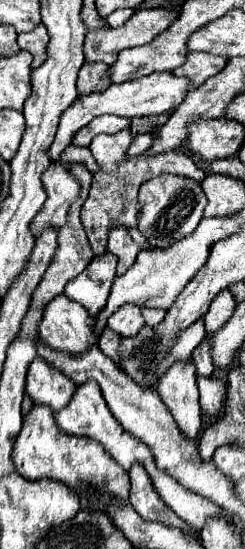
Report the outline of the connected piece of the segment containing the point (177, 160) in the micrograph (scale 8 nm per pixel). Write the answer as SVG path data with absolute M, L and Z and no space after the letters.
M122 130L122 132L112 134L112 136L106 136L106 134L96 136L92 140L92 144L88 146L92 150L96 164L98 164L98 172L92 174L92 186L90 186L86 202L82 204L80 220L82 220L82 226L86 230L86 236L88 236L90 246L92 246L96 256L104 254L106 236L112 228L116 228L116 226L136 228L138 226L138 188L144 180L154 178L162 172L188 176L188 178L194 178L198 182L204 178L204 172L194 164L192 156L186 154L184 150L168 150L168 152L152 156L152 158L148 158L146 154L130 158L126 154L130 144L132 144L130 130Z

